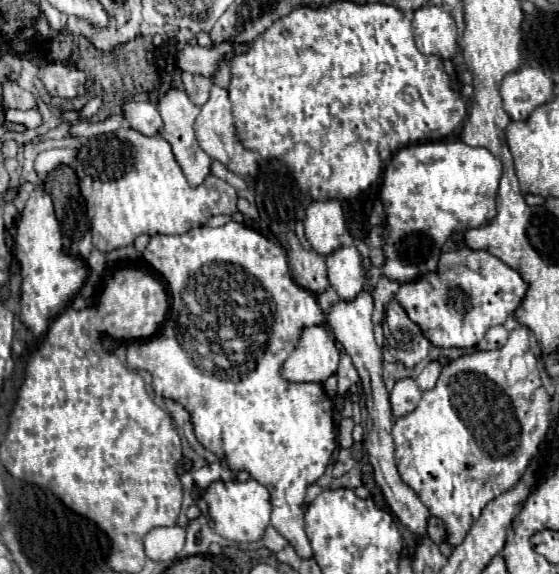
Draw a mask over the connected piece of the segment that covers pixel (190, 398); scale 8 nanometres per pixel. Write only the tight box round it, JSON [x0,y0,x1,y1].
[126,221,337,557]

